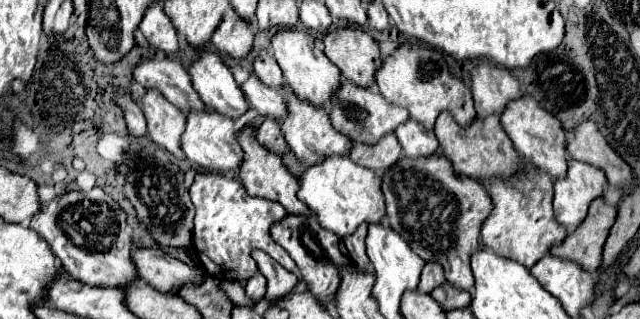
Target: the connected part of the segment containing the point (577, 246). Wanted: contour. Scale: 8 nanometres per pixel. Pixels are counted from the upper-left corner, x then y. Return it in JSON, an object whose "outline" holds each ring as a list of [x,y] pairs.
{"outline":[[[598,197],[590,203],[586,219],[570,231],[560,245],[550,247],[550,253],[556,257],[572,259],[582,265],[588,273],[596,273],[602,263],[602,247],[608,237],[608,229],[616,221],[616,207],[608,205],[604,197]]]}

